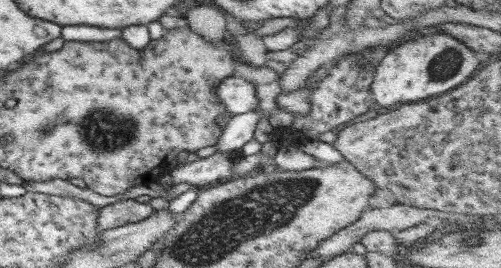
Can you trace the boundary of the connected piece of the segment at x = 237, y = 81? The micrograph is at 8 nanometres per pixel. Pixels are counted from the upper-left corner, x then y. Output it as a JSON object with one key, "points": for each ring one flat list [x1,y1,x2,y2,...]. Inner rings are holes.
{"points":[[229,75,217,83,213,89,217,100,221,102,222,108,229,114,243,114,247,111,253,111,257,107,257,98,253,84,241,77]]}

